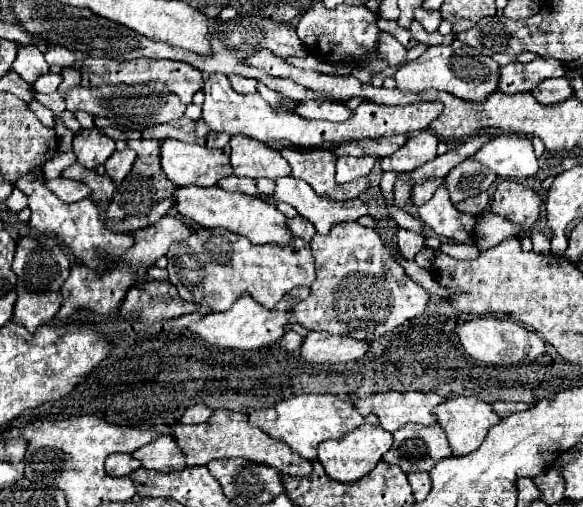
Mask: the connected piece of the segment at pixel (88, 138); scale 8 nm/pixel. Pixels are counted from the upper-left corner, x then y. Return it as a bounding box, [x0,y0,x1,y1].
[73,130,115,170]

